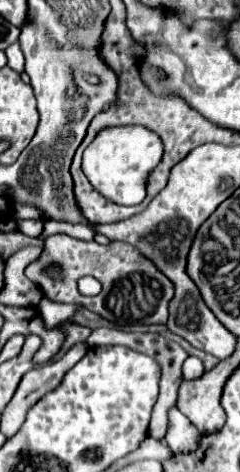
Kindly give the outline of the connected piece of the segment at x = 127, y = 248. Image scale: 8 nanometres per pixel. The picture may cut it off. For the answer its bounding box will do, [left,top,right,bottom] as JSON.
[25,235,175,325]

